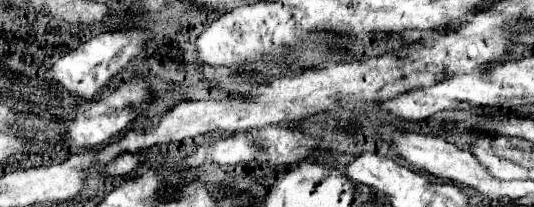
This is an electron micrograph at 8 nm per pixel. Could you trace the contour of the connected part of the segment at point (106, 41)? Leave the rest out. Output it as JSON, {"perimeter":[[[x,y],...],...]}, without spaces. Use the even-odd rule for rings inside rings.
{"perimeter":[[[121,29],[121,31],[105,31],[97,37],[81,43],[77,49],[67,51],[47,73],[47,81],[57,81],[63,85],[71,95],[79,95],[79,101],[93,99],[107,83],[117,75],[131,59],[135,59],[149,41],[149,35],[145,31],[135,29]]]}

